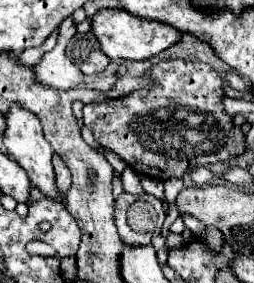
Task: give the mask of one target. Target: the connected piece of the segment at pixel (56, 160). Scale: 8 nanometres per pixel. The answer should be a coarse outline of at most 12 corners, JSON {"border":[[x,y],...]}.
{"border":[[58,154],[52,164],[56,172],[58,190],[66,194],[70,188],[70,170]]}

